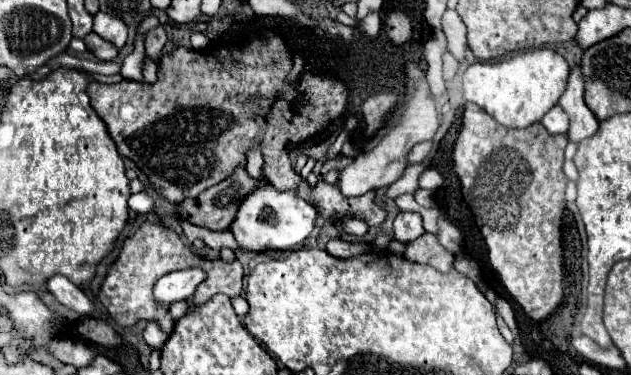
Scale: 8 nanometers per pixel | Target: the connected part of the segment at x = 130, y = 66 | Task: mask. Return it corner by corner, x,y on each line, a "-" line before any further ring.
143,40
135,44
135,50
123,60
120,74
124,79
142,82
142,66
145,62
145,48
143,48

